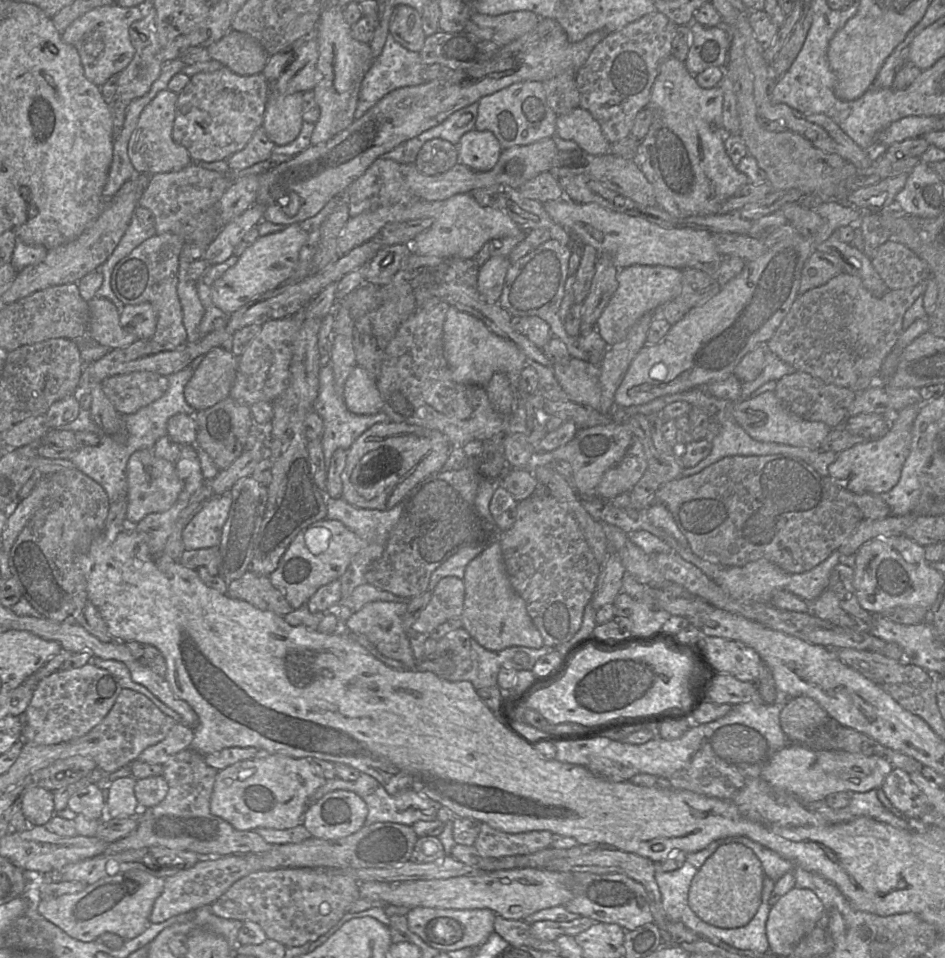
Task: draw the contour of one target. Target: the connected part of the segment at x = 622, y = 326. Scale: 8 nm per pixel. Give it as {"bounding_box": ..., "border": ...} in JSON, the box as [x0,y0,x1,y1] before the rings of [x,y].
{"bounding_box":[595,265,682,347],"border":[[[632,265],[619,269],[616,291],[596,321],[595,329],[608,347],[622,342],[629,329],[646,313],[671,301],[682,289],[682,271],[677,268],[650,265]]]}

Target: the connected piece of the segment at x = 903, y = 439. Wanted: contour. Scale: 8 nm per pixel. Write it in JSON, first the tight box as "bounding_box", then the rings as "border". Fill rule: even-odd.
{"bounding_box":[828,403,920,494],"border":[[[919,403],[911,404],[892,415],[890,430],[883,437],[866,439],[840,452],[828,467],[829,476],[853,493],[882,494],[891,490],[899,481],[903,464],[909,455],[911,428],[920,406]]]}

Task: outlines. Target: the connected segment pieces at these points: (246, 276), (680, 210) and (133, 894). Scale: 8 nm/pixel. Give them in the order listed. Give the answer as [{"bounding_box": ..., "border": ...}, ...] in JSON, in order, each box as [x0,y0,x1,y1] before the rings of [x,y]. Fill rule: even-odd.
[{"bounding_box":[211,223,307,316],"border":[[[298,223],[285,226],[281,231],[259,236],[233,265],[214,281],[211,292],[213,304],[229,316],[246,303],[279,287],[295,272],[299,251],[306,240],[307,233]]]},{"bounding_box":[633,55,749,218],"border":[[[670,55],[659,67],[647,106],[657,110],[657,118],[640,142],[633,160],[652,185],[657,206],[676,218],[718,214],[721,205],[739,187],[749,182],[747,175],[737,170],[725,150],[726,131],[722,120],[723,92],[721,87],[709,89],[700,87],[695,77],[687,70],[685,63]]]},{"bounding_box":[37,869,164,942],"border":[[[135,869],[85,884],[72,894],[40,898],[37,910],[46,920],[76,940],[91,942],[104,933],[113,933],[126,941],[137,937],[149,926],[154,902],[163,889],[164,878]]]}]

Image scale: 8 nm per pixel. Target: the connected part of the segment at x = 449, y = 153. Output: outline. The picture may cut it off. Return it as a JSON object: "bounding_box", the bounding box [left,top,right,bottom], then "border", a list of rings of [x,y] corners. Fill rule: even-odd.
{"bounding_box":[413,138,458,176],"border":[[[439,138],[426,141],[413,162],[416,169],[427,176],[444,173],[456,163],[458,163],[457,146]]]}

